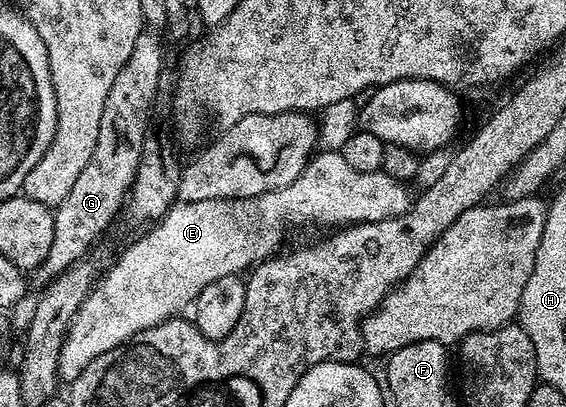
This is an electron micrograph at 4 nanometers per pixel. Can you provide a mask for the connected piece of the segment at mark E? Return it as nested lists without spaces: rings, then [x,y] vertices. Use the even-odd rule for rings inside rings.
[[[318,151],[310,160],[309,164],[299,174],[299,178],[295,178],[295,182],[291,182],[286,188],[281,188],[278,192],[264,192],[263,195],[256,198],[238,198],[236,200],[208,200],[207,202],[191,202],[190,204],[182,204],[177,202],[172,208],[162,216],[162,218],[152,225],[150,232],[146,236],[141,236],[125,253],[121,256],[121,261],[106,274],[105,277],[98,279],[94,283],[89,292],[89,296],[78,308],[78,312],[74,314],[72,324],[69,326],[68,332],[65,333],[65,341],[62,344],[61,357],[58,358],[58,373],[60,379],[65,382],[72,382],[75,378],[79,378],[79,374],[83,374],[83,370],[87,370],[87,366],[91,366],[91,362],[95,362],[95,358],[99,358],[99,354],[107,354],[107,350],[115,350],[115,346],[126,344],[135,334],[139,334],[143,330],[147,330],[151,326],[159,326],[165,320],[171,320],[182,315],[181,312],[190,307],[197,295],[203,290],[203,286],[211,286],[211,282],[215,282],[215,278],[227,278],[234,274],[244,273],[246,270],[252,269],[258,262],[266,259],[270,254],[276,253],[277,248],[281,244],[281,239],[285,236],[285,231],[292,224],[337,224],[333,226],[348,226],[351,224],[363,224],[365,222],[383,222],[389,220],[392,216],[398,216],[406,212],[411,203],[411,195],[406,185],[394,176],[382,170],[375,172],[364,172],[359,170],[357,165],[349,164],[347,158],[340,151]]]

